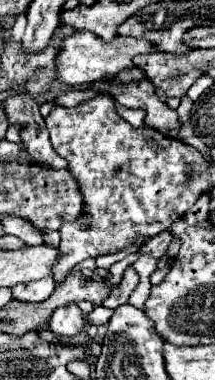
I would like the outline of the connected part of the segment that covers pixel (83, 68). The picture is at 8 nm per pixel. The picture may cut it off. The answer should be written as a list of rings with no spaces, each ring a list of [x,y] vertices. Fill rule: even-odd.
[[[77,31],[73,35],[63,37],[61,49],[57,53],[57,79],[67,85],[81,85],[81,83],[93,83],[101,79],[103,75],[117,75],[125,67],[135,67],[133,57],[139,53],[153,53],[157,51],[155,45],[149,45],[149,41],[133,39],[133,37],[115,37],[113,41],[101,41],[89,31]]]

